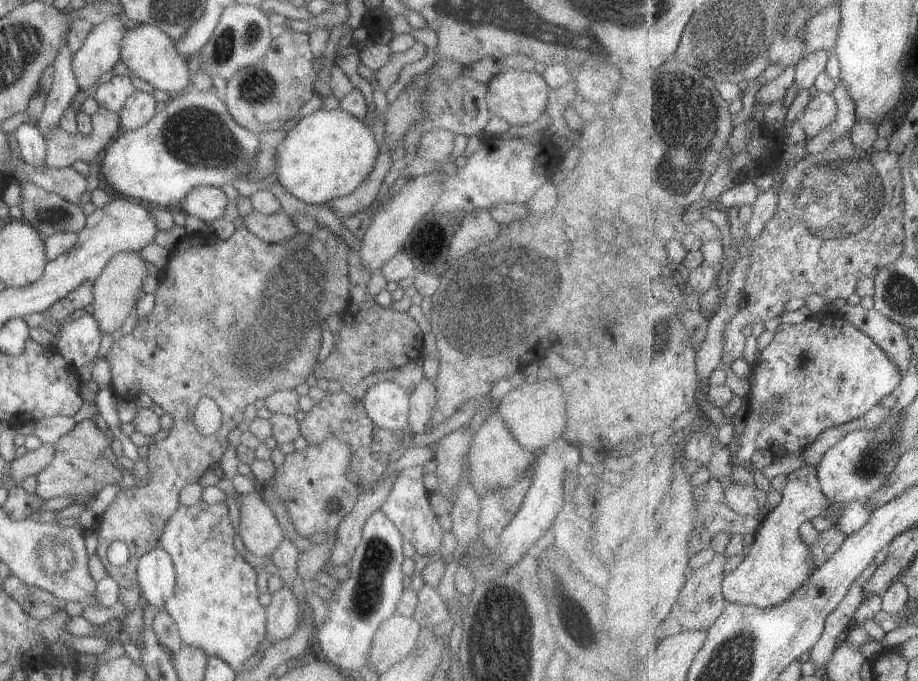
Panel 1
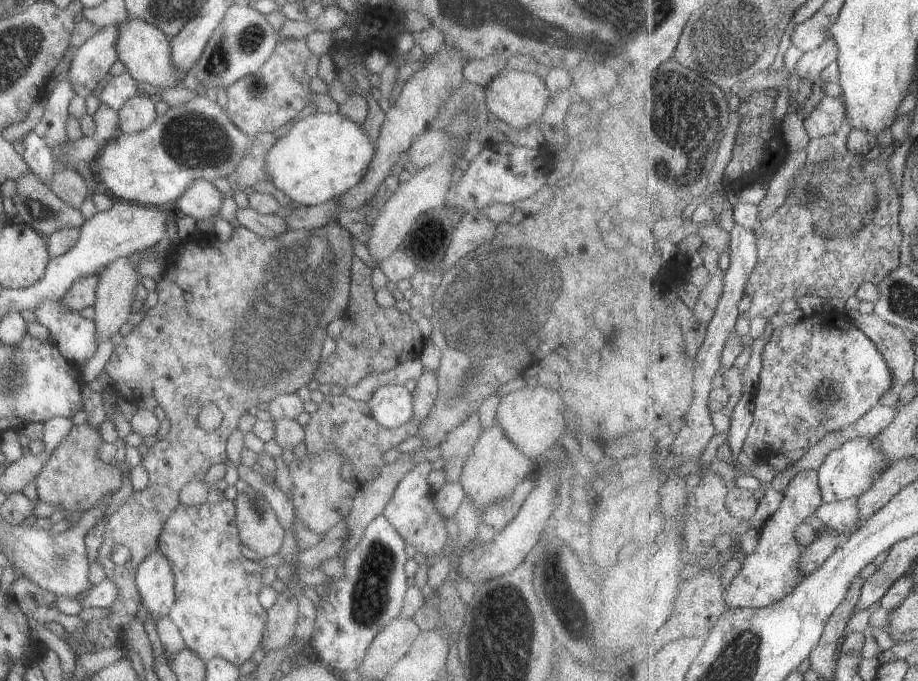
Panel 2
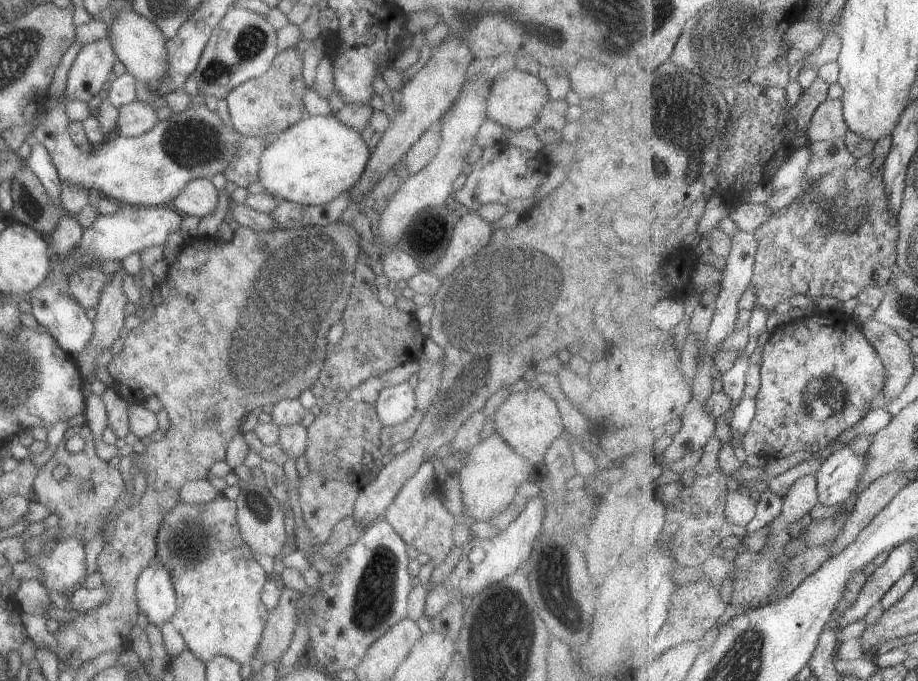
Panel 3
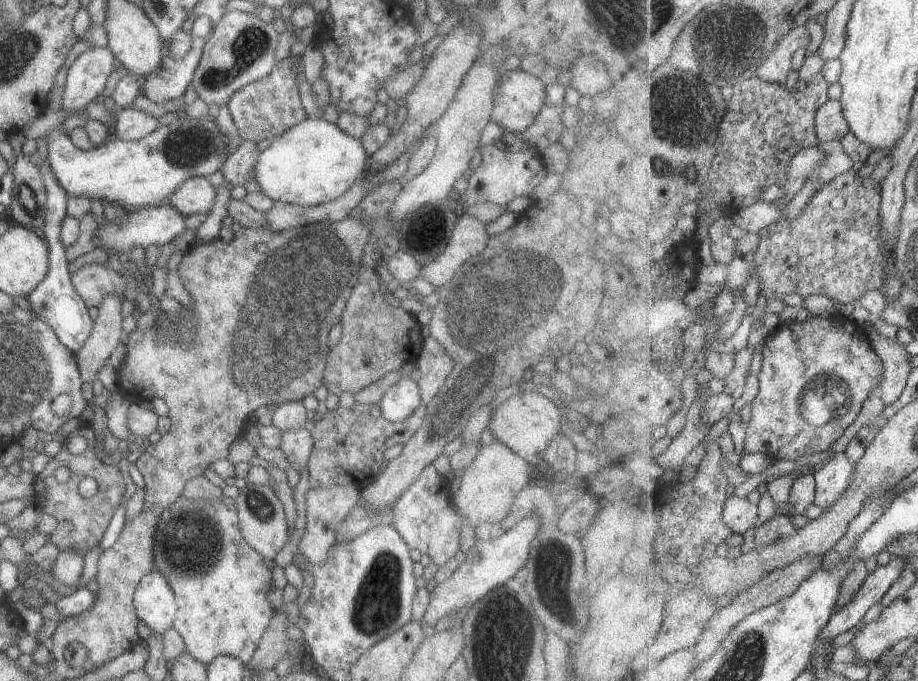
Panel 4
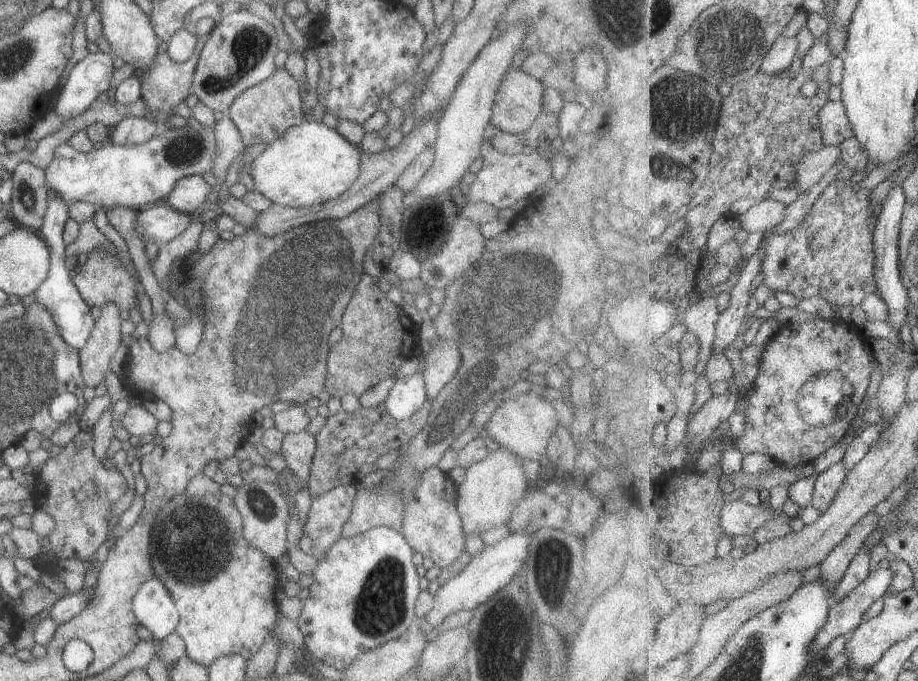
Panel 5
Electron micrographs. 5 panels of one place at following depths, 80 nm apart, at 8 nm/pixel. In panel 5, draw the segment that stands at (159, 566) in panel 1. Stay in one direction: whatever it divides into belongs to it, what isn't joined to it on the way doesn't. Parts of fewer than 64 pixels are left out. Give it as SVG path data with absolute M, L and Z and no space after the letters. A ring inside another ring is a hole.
M155 576L146 580L132 598L132 613L138 624L160 641L171 634L178 623L178 609L163 583Z

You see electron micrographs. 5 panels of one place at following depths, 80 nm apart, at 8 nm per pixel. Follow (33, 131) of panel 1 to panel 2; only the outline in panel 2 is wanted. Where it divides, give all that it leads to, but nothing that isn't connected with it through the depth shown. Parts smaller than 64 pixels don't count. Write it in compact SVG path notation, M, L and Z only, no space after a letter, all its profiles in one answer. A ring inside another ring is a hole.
M33 130L27 132L21 138L23 145L22 158L25 165L33 172L33 175L41 182L51 178L53 170L57 167L53 164L50 148L45 146L43 140Z

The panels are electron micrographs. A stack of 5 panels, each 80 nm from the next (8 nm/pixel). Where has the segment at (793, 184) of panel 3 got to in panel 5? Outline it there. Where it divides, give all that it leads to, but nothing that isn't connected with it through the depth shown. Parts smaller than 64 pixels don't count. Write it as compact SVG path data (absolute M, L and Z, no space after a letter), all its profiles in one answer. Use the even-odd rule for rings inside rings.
M825 146L820 151L807 153L796 164L797 186L803 192L809 190L841 160L840 146Z

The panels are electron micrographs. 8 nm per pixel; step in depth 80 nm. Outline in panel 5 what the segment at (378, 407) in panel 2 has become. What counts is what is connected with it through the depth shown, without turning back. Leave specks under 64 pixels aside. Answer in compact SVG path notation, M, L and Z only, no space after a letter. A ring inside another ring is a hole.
M417 370L411 375L396 379L382 405L389 416L399 420L411 416L427 400L424 380L420 370Z

